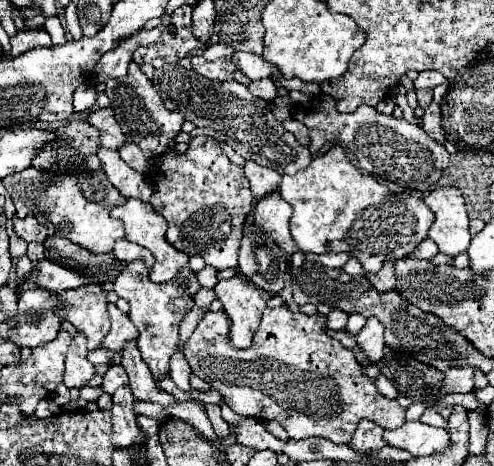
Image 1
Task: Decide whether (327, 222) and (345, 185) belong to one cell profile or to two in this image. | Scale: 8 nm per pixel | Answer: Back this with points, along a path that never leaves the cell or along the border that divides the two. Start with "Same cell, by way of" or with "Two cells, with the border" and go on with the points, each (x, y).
Same cell, by way of (334, 203)

